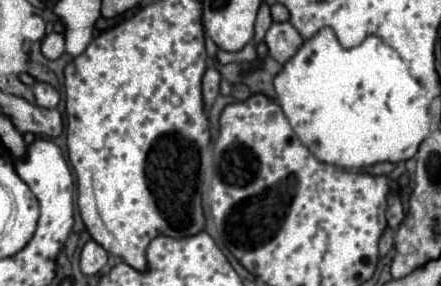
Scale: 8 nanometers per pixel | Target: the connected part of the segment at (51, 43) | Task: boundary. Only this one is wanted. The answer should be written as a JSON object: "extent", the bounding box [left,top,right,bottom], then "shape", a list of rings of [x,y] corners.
{"extent":[41,32,65,60],"shape":[[[51,32],[49,36],[45,36],[43,42],[41,42],[41,52],[43,52],[45,58],[57,60],[65,52],[65,38],[63,38],[63,34]]]}

